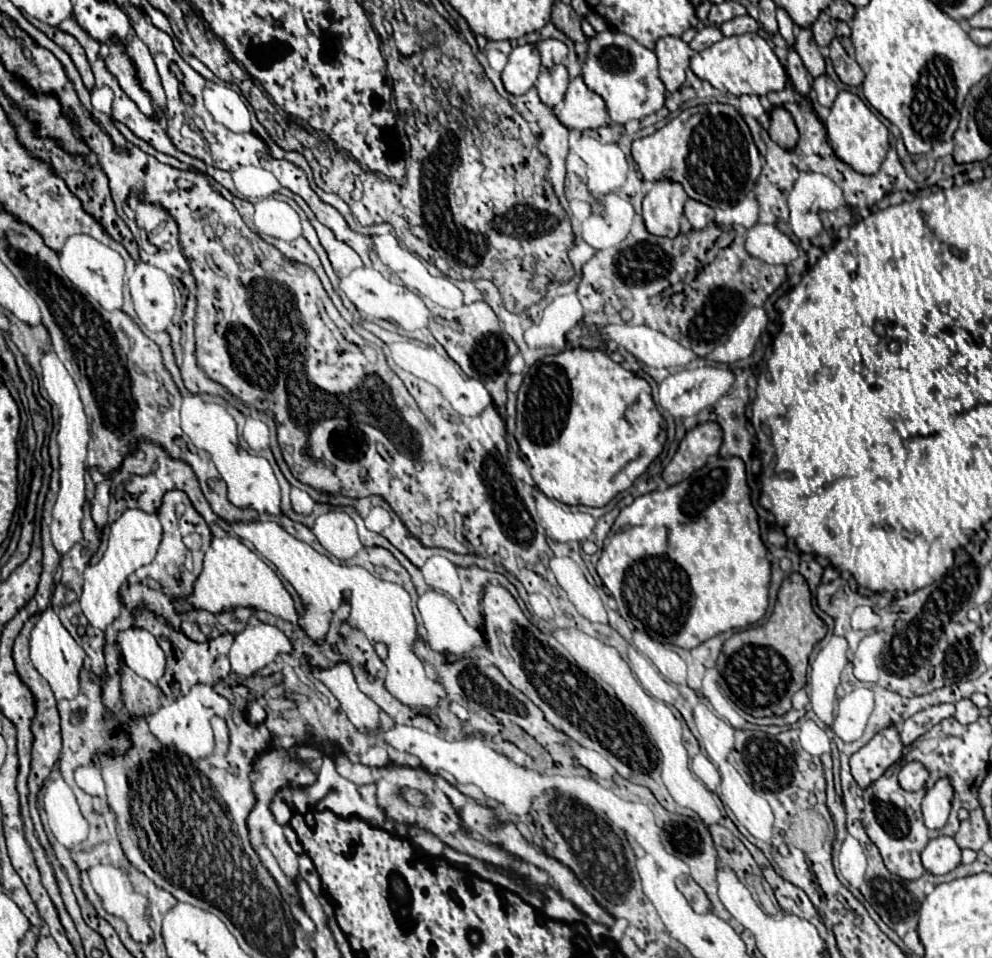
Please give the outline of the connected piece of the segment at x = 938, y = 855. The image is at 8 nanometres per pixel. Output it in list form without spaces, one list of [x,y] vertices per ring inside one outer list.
[[[949,836],[931,840],[921,854],[921,862],[929,874],[947,874],[961,864],[961,848]]]

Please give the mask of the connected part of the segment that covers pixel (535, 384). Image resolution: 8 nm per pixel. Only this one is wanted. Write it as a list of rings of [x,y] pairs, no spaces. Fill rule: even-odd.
[[[565,350],[557,356],[545,356],[543,360],[535,362],[521,388],[519,388],[519,394],[517,394],[517,428],[515,428],[515,440],[521,448],[521,454],[526,458],[526,461],[529,462],[529,472],[537,484],[537,488],[547,496],[547,498],[553,498],[557,502],[563,502],[563,504],[569,504],[569,506],[591,506],[591,508],[603,508],[609,500],[613,500],[619,492],[627,490],[647,468],[649,464],[661,454],[663,450],[664,443],[666,441],[666,431],[663,426],[663,418],[661,414],[657,412],[655,404],[653,404],[653,398],[651,398],[651,388],[649,384],[635,376],[633,372],[625,370],[621,364],[613,362],[605,352],[601,350]]]

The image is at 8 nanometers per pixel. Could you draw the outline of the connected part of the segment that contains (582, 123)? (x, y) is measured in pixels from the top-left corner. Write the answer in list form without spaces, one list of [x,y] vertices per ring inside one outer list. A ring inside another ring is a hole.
[[[577,76],[575,80],[569,82],[563,108],[557,112],[557,118],[569,130],[599,128],[605,126],[607,120],[605,102],[595,92],[589,92],[581,76]]]

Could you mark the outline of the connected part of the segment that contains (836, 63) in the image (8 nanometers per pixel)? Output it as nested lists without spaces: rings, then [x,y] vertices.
[[[835,38],[829,44],[829,58],[833,62],[833,68],[839,76],[839,80],[847,86],[861,86],[863,84],[863,70],[859,68],[859,64],[855,62],[855,54],[853,54],[853,46],[849,38]]]

